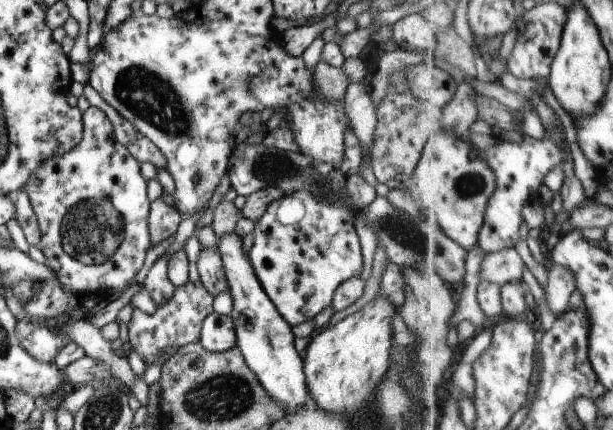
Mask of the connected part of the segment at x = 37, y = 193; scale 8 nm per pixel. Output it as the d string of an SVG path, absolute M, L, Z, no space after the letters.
M90 107L82 114L82 126L83 133L79 144L67 153L55 154L54 157L47 158L46 161L43 161L38 169L31 174L31 177L21 189L26 193L26 196L30 201L30 206L35 212L40 229L41 241L39 242L39 248L47 258L47 267L54 270L57 274L57 281L63 284L66 292L96 295L101 294L101 292L109 291L111 288L114 288L117 291L118 288L125 286L125 284L129 284L144 265L145 256L153 247L148 230L150 202L147 197L148 184L141 175L140 163L133 158L127 151L127 148L124 148L120 143L117 143L112 138L111 134L108 133L109 126L106 115L99 108Z

